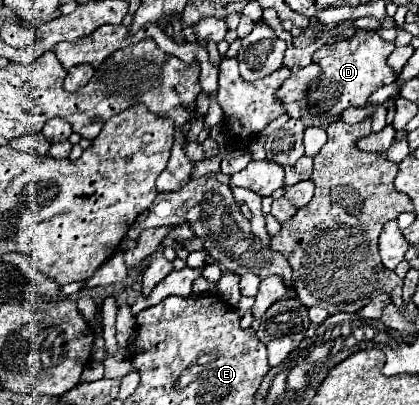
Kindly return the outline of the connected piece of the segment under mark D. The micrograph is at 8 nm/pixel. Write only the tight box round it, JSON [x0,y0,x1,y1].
[306,30,396,124]

